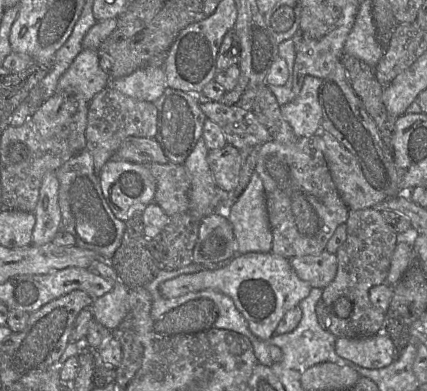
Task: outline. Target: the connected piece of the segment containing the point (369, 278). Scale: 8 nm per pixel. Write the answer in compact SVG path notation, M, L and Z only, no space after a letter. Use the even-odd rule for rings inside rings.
M365 208L350 210L346 221L347 238L335 253L338 267L334 280L323 289L321 300L327 307L329 328L337 338L361 338L383 332L385 313L370 301L371 287L386 282L392 254L401 239L384 220L381 210ZM340 298L346 298L351 311L346 317L337 314L335 306Z

